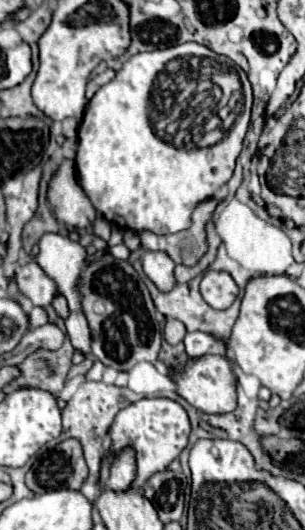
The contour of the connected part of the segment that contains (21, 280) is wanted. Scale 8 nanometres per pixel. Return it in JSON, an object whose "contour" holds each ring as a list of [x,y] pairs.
{"contour":[[[30,262],[26,266],[16,268],[16,284],[24,296],[28,296],[34,306],[50,306],[54,296],[58,294],[54,282],[42,274],[42,268],[36,262]]]}

